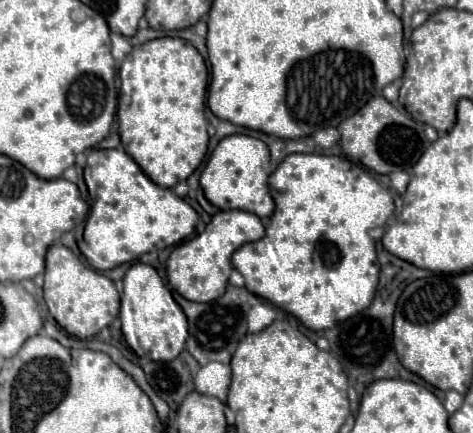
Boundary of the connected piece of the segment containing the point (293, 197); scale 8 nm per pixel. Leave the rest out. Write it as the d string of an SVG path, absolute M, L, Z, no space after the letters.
M316 153L288 155L270 175L270 193L276 209L266 227L266 237L242 245L232 255L234 267L246 279L246 289L292 313L312 331L330 329L364 311L372 303L380 271L374 239L368 233L384 225L394 213L392 195L378 183L372 171L336 155L326 157Z

